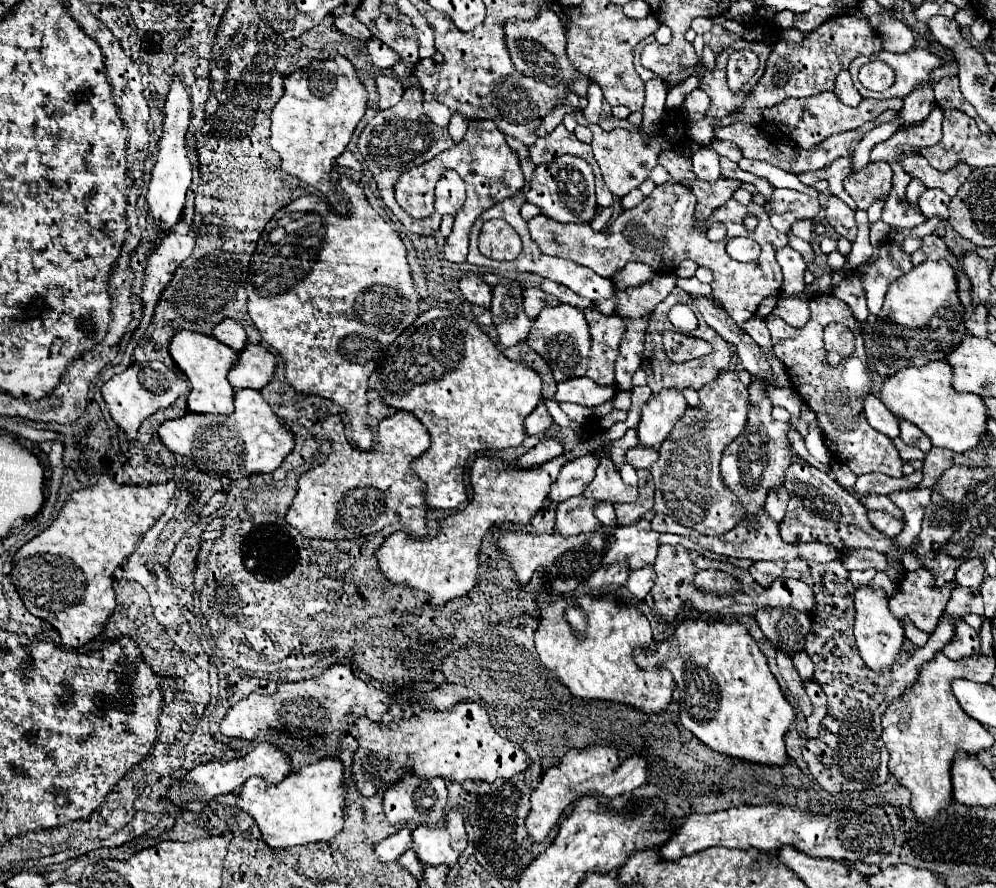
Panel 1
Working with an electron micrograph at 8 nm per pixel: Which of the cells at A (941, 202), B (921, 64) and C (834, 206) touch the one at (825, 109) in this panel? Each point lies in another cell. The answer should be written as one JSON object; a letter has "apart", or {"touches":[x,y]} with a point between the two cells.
{"A":"apart","B":{"touches":[883,99]},"C":"apart"}

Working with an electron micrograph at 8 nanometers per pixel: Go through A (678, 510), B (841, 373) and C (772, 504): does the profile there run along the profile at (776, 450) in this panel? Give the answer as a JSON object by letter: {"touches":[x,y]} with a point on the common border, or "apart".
{"A":{"touches":[723,452]},"B":{"touches":[784,366]},"C":{"touches":[768,493]}}

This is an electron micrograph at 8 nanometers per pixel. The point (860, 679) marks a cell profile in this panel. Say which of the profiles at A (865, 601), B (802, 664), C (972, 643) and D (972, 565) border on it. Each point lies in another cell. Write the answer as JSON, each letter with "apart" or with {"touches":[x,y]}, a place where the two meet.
{"A":{"touches":[856,643]},"B":{"touches":[811,661]},"C":{"touches":[953,632]},"D":{"touches":[967,586]}}

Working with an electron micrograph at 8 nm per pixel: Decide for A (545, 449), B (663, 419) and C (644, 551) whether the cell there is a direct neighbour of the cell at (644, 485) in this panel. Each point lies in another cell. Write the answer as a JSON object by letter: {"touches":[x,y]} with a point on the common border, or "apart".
{"A":"apart","B":"apart","C":{"touches":[632,523]}}

